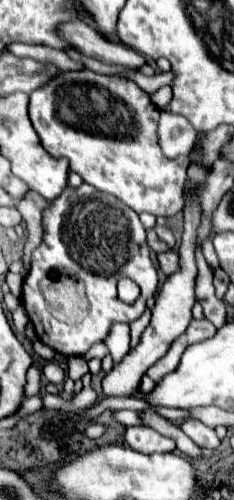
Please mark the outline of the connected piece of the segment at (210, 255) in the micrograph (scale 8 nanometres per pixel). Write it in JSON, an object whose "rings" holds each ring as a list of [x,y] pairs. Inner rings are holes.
{"rings":[[[204,239],[204,241],[202,241],[202,255],[204,255],[206,263],[208,263],[212,269],[218,267],[218,257],[216,257],[216,251],[214,251],[210,239]]]}

